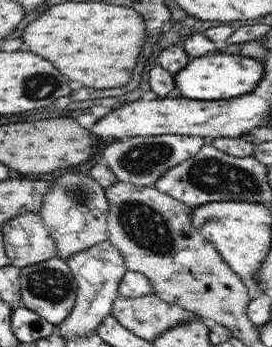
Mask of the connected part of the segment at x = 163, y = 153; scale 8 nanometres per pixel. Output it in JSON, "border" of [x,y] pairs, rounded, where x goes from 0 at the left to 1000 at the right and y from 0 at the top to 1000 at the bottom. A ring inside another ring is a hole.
{"border":[[[710,389],[463,395],[379,429],[379,464],[393,464],[393,481],[419,499],[430,522],[555,539],[618,487],[724,447],[754,412],[750,395]]]}

